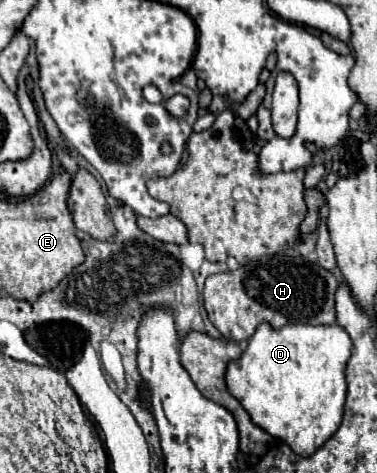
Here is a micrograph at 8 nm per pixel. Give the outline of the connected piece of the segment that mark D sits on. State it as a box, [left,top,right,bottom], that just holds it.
[227,323,353,455]

